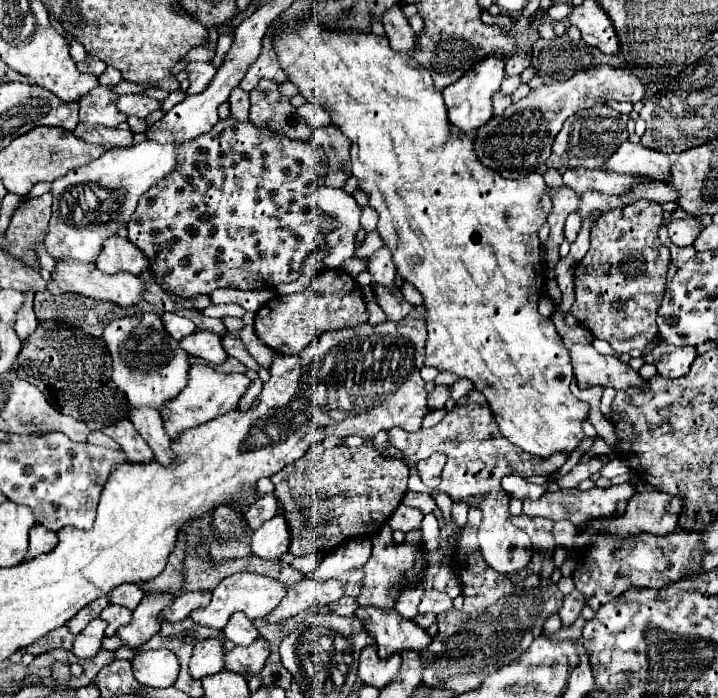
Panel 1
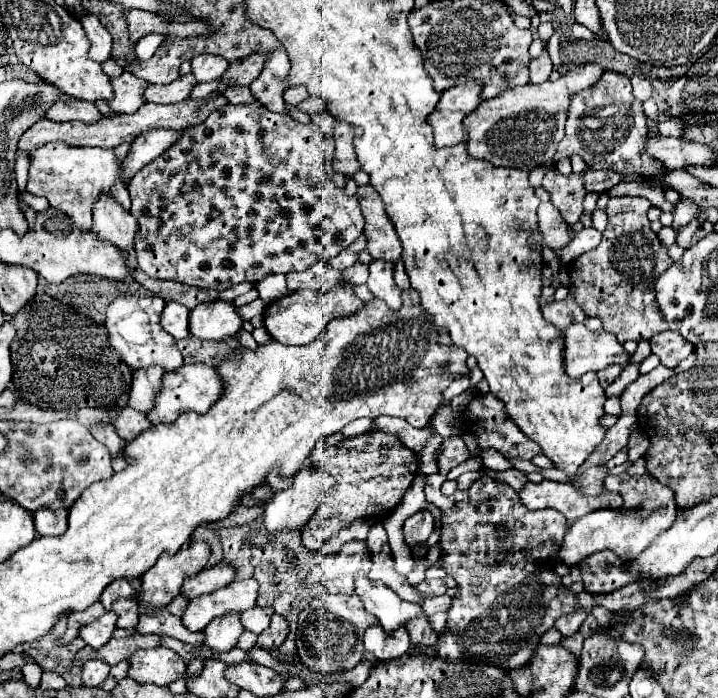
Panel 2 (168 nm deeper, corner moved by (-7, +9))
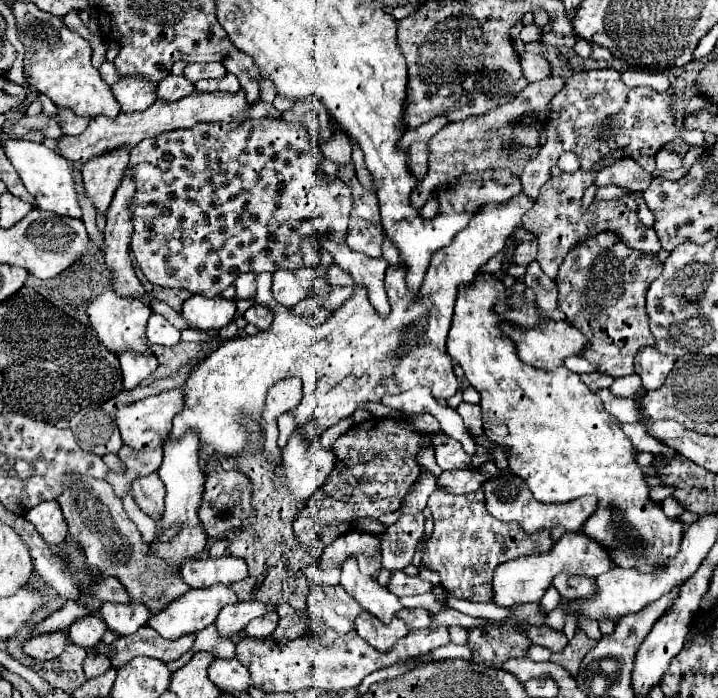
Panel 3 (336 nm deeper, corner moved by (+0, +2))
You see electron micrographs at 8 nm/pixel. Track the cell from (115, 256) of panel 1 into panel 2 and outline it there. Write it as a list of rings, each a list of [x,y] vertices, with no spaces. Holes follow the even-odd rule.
[[[103,193],[93,205],[93,231],[99,235],[99,239],[131,251],[133,237],[137,233],[137,221],[111,197],[111,193]]]

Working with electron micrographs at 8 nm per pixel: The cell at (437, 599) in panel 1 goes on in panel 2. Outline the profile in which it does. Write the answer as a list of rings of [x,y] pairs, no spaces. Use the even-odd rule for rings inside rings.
[[[427,579],[419,583],[415,589],[419,589],[423,595],[443,595],[447,591],[447,585],[439,579]]]

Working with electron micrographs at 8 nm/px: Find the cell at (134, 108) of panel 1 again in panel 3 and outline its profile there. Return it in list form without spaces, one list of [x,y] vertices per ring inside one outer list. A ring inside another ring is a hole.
[[[170,74],[166,80],[162,80],[158,84],[156,96],[158,96],[158,100],[164,100],[164,102],[176,102],[180,98],[186,98],[192,92],[194,92],[194,84],[192,82],[188,82],[184,76]]]

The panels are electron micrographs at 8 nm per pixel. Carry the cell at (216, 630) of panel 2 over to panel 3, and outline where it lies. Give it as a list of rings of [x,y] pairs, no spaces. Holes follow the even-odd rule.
[[[238,602],[234,606],[224,606],[214,622],[220,638],[232,638],[234,634],[240,634],[244,626],[262,616],[264,612],[272,612],[274,606],[266,606],[262,602]]]

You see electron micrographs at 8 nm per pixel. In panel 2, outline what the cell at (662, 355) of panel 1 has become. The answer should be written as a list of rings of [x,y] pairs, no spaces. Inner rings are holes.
[[[661,331],[649,339],[651,353],[659,357],[661,365],[673,369],[693,353],[693,345],[683,341],[675,331]]]

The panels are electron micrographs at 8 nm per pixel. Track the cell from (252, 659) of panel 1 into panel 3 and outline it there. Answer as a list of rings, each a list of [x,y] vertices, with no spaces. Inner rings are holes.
[[[280,604],[276,608],[276,612],[278,612],[280,620],[278,620],[276,632],[272,634],[272,640],[300,638],[308,630],[308,622],[310,622],[310,616],[308,614],[298,614],[288,604]]]

